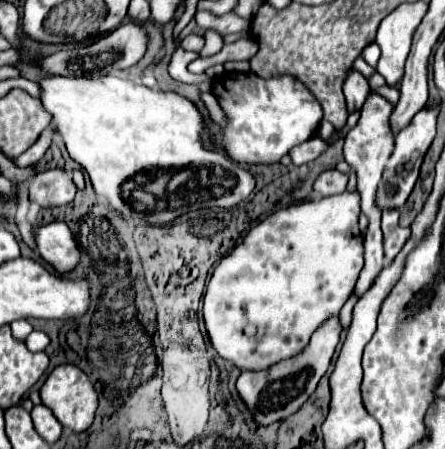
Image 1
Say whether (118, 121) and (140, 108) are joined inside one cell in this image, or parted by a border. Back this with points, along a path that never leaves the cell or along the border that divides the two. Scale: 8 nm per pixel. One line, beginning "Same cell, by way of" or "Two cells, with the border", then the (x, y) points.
Same cell, by way of (129, 112)

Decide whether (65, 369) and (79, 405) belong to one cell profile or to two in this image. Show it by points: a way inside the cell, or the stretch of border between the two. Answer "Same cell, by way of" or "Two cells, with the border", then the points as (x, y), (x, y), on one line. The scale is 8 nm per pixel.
Same cell, by way of (66, 390)

